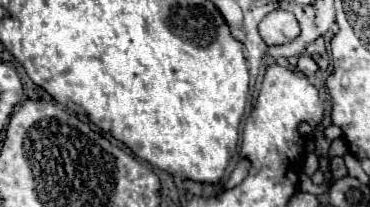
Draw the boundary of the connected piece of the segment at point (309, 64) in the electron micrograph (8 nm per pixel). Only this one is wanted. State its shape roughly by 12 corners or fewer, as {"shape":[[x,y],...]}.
{"shape":[[308,54],[298,56],[298,68],[302,74],[312,76],[318,70]]}

